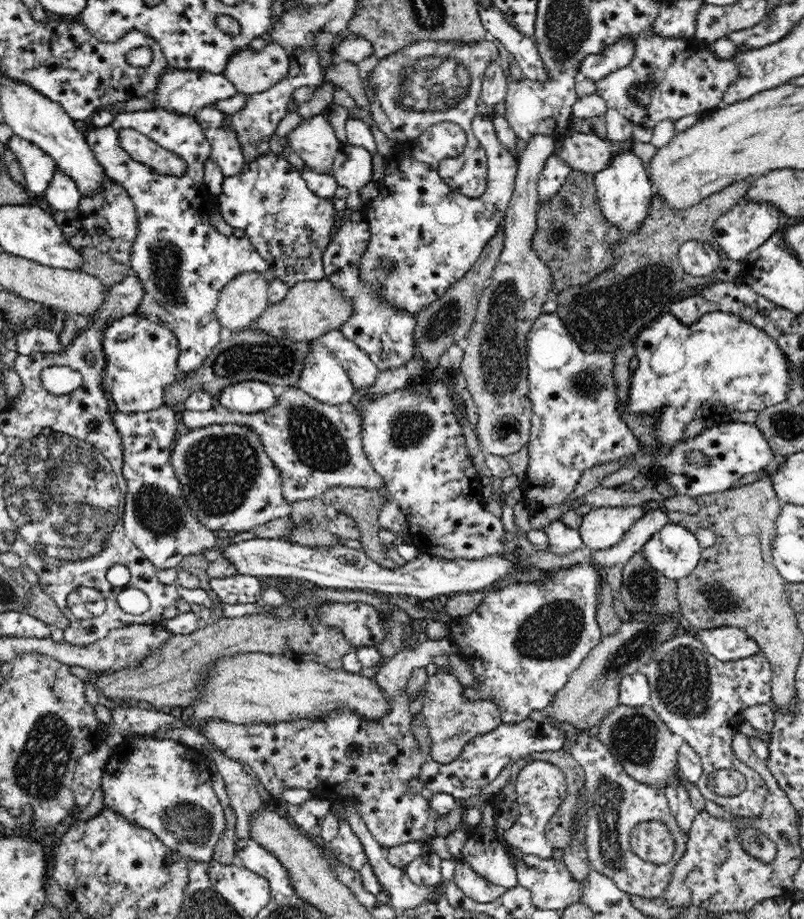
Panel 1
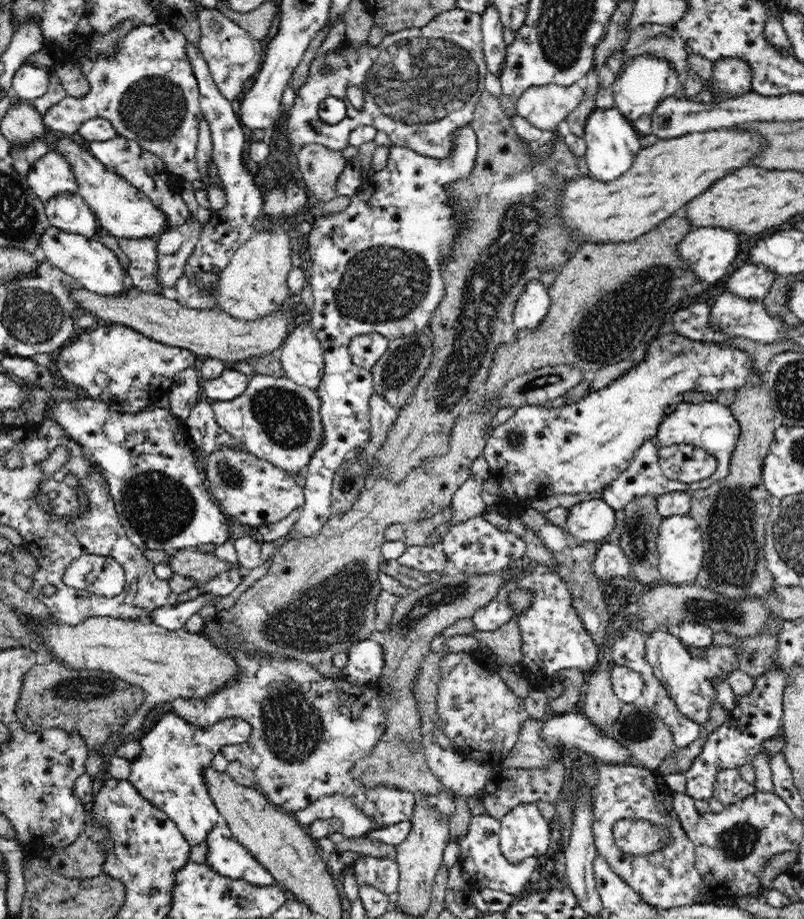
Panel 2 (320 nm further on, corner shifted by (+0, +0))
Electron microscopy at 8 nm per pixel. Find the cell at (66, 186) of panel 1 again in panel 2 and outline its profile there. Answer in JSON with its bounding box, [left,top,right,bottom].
[45,193,102,239]

